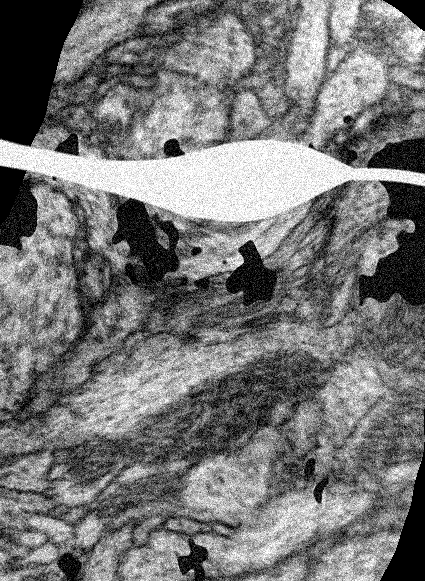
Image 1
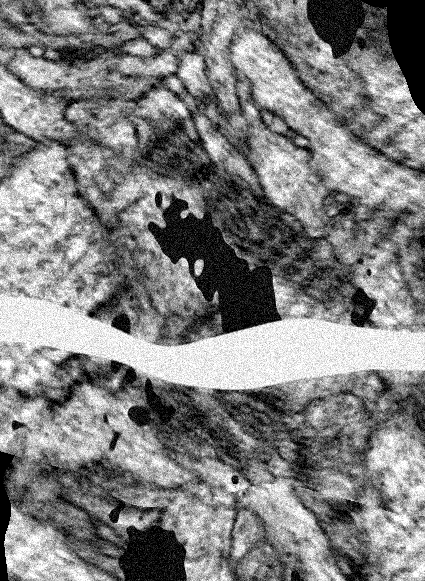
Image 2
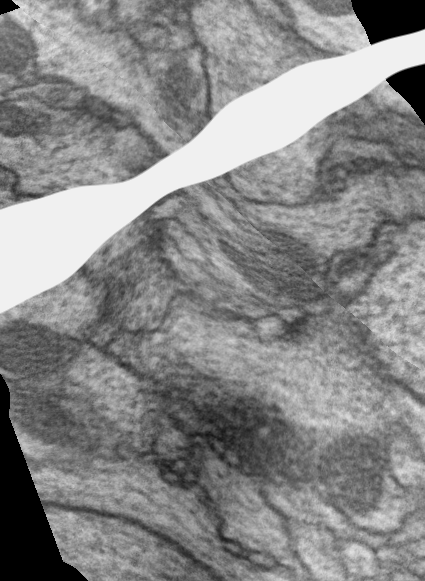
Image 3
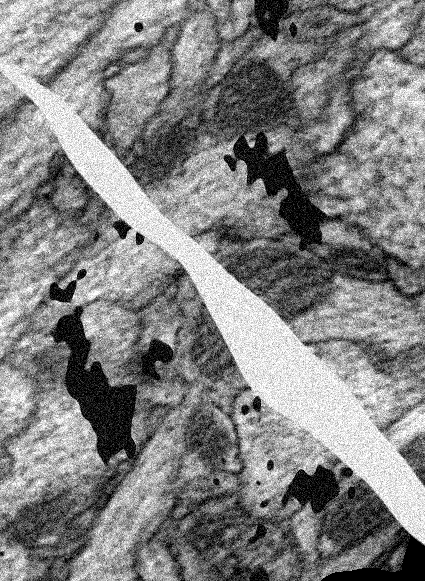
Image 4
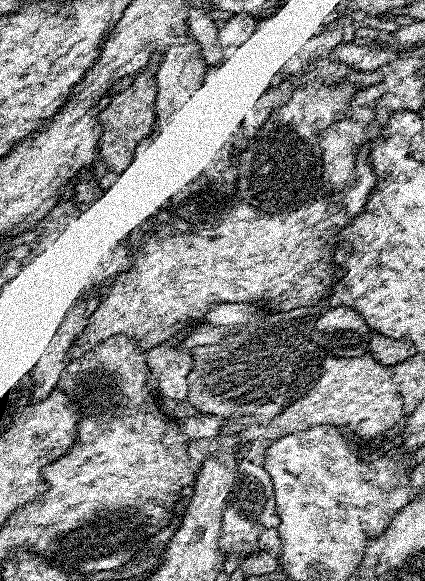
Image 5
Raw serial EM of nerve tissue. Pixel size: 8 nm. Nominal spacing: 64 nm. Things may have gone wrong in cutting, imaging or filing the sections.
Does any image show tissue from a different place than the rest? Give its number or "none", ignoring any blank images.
none

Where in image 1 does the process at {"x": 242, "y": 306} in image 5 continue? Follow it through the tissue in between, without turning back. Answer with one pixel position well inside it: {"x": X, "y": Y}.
{"x": 216, "y": 336}

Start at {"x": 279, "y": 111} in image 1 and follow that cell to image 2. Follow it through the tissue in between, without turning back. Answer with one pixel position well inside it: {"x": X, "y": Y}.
{"x": 253, "y": 567}

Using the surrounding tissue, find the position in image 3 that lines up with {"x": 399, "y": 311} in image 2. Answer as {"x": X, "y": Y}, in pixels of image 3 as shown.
{"x": 100, "y": 386}

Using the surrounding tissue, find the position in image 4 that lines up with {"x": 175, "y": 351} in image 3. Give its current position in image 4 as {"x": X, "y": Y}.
{"x": 105, "y": 272}

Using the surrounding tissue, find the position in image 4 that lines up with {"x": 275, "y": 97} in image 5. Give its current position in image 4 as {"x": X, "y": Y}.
{"x": 253, "y": 36}

